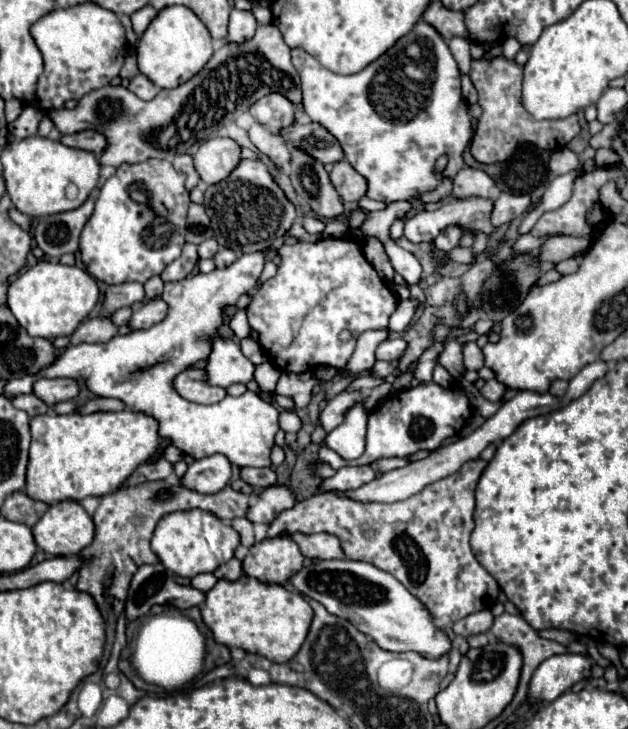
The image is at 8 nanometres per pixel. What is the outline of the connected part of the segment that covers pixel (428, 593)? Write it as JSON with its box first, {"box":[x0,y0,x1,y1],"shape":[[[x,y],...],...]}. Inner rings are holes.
{"box":[266,458,500,622],"shape":[[[480,458],[470,460],[468,464],[464,464],[460,468],[460,472],[454,472],[452,476],[446,476],[444,480],[438,480],[436,484],[426,486],[416,496],[410,496],[402,502],[392,502],[392,504],[358,502],[358,500],[352,500],[346,496],[318,494],[318,496],[300,500],[292,508],[280,512],[274,518],[274,522],[268,526],[266,538],[292,536],[296,532],[300,532],[300,534],[318,534],[318,532],[334,534],[340,538],[346,558],[370,562],[376,568],[390,572],[416,598],[420,598],[420,600],[424,600],[424,604],[428,604],[428,610],[432,612],[434,618],[450,616],[456,622],[472,612],[490,608],[500,592],[500,586],[496,584],[496,580],[478,564],[476,556],[470,550],[470,534],[474,528],[474,520],[472,520],[474,488],[478,484],[478,478],[480,478],[484,466],[486,466],[486,462]]]}

